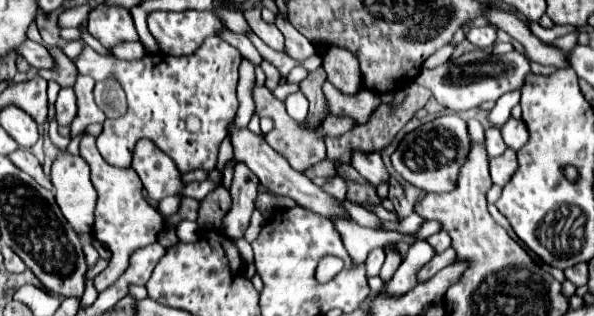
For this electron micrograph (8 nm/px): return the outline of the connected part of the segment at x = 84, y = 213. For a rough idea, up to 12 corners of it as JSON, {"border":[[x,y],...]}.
{"border":[[61,150],[51,168],[57,204],[89,234],[97,192],[87,162]]}

